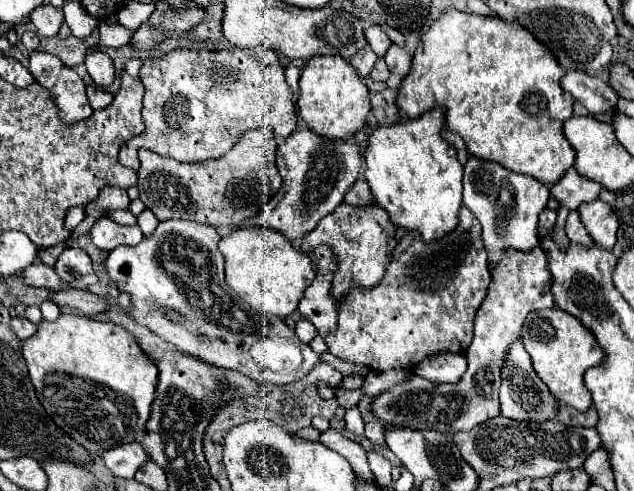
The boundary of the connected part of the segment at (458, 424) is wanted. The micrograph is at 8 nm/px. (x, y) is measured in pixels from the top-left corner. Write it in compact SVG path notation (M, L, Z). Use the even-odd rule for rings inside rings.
M536 246L528 252L504 248L504 258L490 262L490 272L492 284L476 312L474 340L466 350L466 374L456 384L434 384L426 378L412 376L408 382L402 382L392 390L376 396L372 402L372 412L384 426L396 424L410 428L432 428L454 434L468 432L474 426L500 414L498 388L506 352L510 344L520 338L526 314L536 308L552 308L554 296L550 294L550 272L542 246Z

